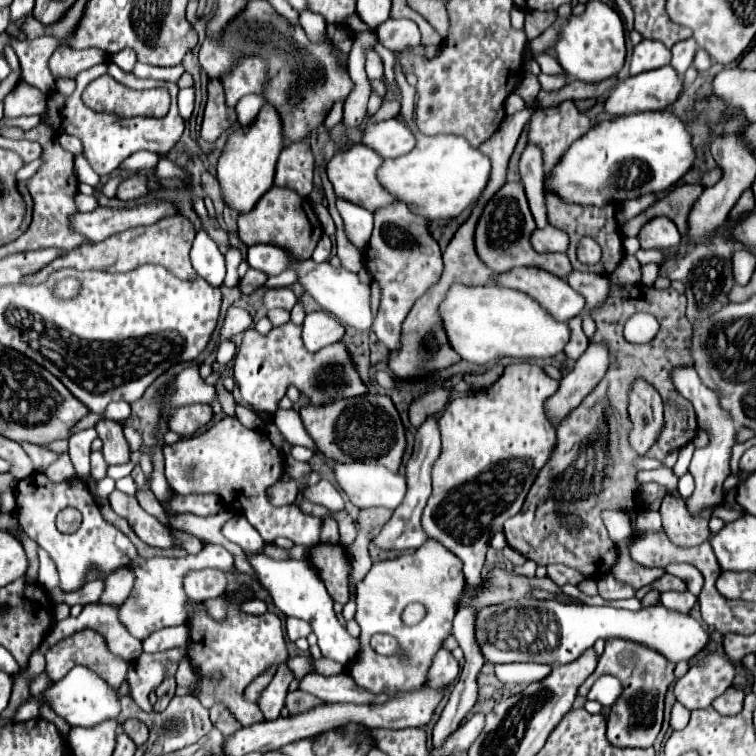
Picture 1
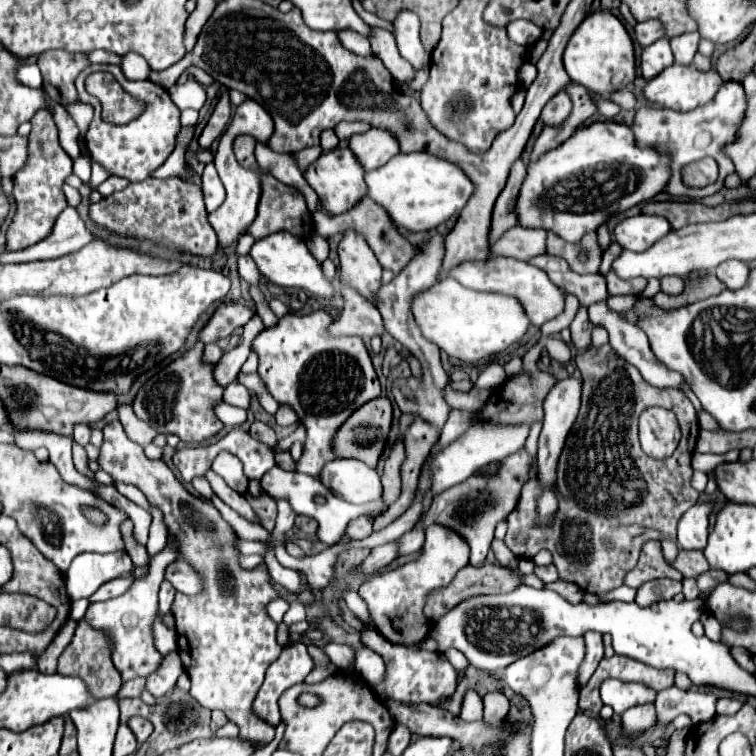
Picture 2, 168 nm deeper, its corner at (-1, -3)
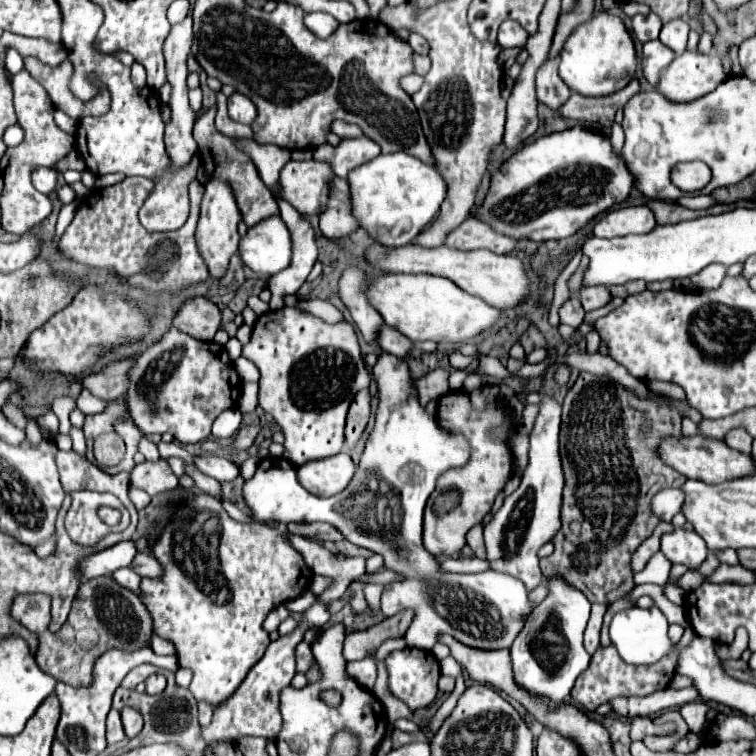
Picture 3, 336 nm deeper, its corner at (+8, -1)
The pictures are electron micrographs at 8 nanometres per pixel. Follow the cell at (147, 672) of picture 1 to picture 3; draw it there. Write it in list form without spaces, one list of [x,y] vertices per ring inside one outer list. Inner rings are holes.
[[[152,674],[146,678],[146,692],[148,694],[162,694],[166,688],[166,676],[164,674]]]

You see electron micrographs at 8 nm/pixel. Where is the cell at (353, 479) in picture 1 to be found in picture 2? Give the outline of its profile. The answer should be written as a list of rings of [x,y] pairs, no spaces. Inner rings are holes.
[[[337,458],[321,470],[321,482],[351,504],[375,502],[383,496],[381,476],[359,460]]]

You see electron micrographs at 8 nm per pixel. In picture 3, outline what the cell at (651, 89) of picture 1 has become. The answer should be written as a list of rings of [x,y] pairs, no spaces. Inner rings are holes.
[[[684,52],[662,72],[658,92],[674,102],[690,102],[712,92],[728,76],[716,54]]]

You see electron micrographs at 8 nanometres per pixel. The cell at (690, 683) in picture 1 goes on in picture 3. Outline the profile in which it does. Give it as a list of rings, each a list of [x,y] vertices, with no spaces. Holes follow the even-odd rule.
[[[650,716],[632,718],[632,730],[630,730],[630,738],[632,740],[644,740],[650,734],[664,734],[664,728],[656,726]]]

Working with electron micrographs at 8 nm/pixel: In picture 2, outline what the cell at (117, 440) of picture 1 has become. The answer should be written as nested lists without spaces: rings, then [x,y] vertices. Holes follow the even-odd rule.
[[[111,422],[103,428],[105,442],[101,446],[101,468],[113,476],[115,482],[129,482],[135,484],[151,504],[159,506],[163,510],[165,524],[169,528],[169,536],[179,538],[183,548],[183,560],[187,560],[203,578],[205,578],[205,590],[197,596],[185,596],[177,594],[173,602],[173,616],[177,622],[177,644],[179,644],[179,656],[183,662],[185,672],[191,678],[191,696],[207,710],[221,710],[231,722],[239,726],[239,736],[245,740],[251,740],[259,746],[265,746],[273,740],[275,728],[267,722],[259,720],[251,712],[251,704],[255,700],[255,694],[259,686],[263,684],[265,670],[271,666],[271,662],[279,656],[281,648],[277,644],[277,624],[265,614],[265,606],[277,598],[277,592],[269,584],[269,572],[267,566],[261,564],[255,570],[243,570],[237,564],[237,550],[233,548],[235,532],[233,528],[221,518],[215,506],[191,496],[183,484],[173,476],[173,472],[167,468],[163,460],[151,460],[145,456],[143,448],[127,438],[121,422]]]

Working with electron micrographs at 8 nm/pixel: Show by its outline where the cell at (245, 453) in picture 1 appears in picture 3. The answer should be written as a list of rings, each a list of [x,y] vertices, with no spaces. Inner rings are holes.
[[[164,460],[142,462],[142,464],[134,466],[132,476],[130,476],[130,484],[134,488],[148,492],[150,496],[158,496],[168,490],[174,490],[178,486],[178,478],[174,476],[172,468]]]

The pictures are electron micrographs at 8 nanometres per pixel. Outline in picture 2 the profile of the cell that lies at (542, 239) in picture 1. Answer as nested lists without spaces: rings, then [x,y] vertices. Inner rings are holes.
[[[511,228],[493,246],[493,256],[511,256],[517,260],[529,260],[547,252],[547,232],[533,228]]]

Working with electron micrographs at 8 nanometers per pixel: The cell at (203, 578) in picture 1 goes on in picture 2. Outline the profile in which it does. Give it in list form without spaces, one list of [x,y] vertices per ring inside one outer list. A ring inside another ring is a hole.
[[[177,560],[175,564],[171,564],[165,572],[165,580],[169,580],[177,592],[187,596],[203,592],[203,578],[185,560]]]

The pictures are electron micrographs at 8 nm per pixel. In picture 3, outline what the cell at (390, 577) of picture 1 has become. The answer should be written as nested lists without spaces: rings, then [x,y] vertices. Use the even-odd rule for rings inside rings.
[[[456,390],[444,394],[438,400],[436,420],[438,426],[448,434],[462,434],[468,440],[470,462],[462,468],[446,470],[446,474],[438,476],[436,488],[424,510],[424,548],[434,556],[458,556],[466,546],[466,532],[480,524],[484,514],[490,512],[496,496],[502,492],[512,474],[514,454],[510,444],[500,438],[490,438],[494,428],[500,428],[510,420],[510,408],[502,400],[494,400],[486,404],[484,410],[476,410],[470,402],[470,394]]]

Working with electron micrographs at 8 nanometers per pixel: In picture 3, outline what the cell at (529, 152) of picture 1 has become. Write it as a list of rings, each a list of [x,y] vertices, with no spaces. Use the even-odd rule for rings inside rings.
[[[632,80],[624,90],[612,96],[604,96],[604,98],[586,98],[572,92],[568,102],[560,108],[560,114],[564,118],[574,118],[580,122],[596,122],[604,128],[610,128],[614,124],[616,110],[622,108],[638,92],[640,92],[638,80]]]

